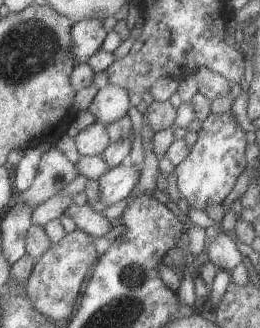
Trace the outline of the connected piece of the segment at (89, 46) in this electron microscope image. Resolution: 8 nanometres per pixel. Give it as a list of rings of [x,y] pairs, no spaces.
[[[85,19],[73,23],[70,35],[70,52],[74,65],[85,63],[88,57],[101,48],[102,41],[107,35],[98,19]]]

